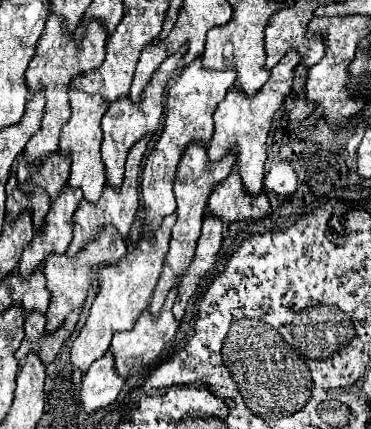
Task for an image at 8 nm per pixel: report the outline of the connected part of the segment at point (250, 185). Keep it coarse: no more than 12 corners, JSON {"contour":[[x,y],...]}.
{"contour":[[291,53],[255,97],[233,87],[219,103],[211,163],[235,155],[243,189],[263,191],[265,139],[291,93]]}

